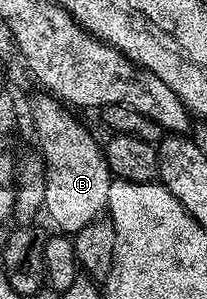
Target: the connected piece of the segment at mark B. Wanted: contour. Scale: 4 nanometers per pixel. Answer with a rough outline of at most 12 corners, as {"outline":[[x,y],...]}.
{"outline":[[49,94],[34,103],[57,230],[107,210],[110,166],[94,135]]}

